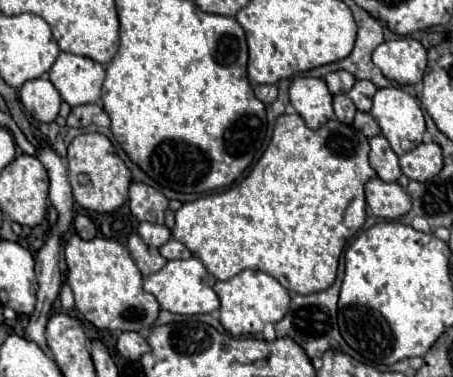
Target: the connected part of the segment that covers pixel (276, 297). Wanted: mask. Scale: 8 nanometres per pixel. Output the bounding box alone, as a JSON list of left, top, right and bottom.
[215,271,289,335]

